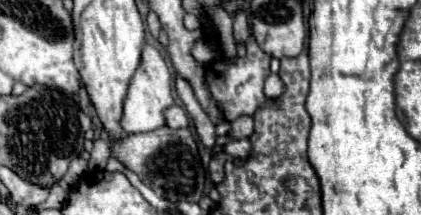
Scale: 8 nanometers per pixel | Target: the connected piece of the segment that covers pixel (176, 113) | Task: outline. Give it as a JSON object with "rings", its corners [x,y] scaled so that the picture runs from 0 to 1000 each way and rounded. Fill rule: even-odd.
{"rings":[[[409,488],[409,498],[390,507],[390,553],[394,553],[394,581],[409,591],[409,600],[447,591],[447,572],[451,572],[447,526],[428,488]]]}

